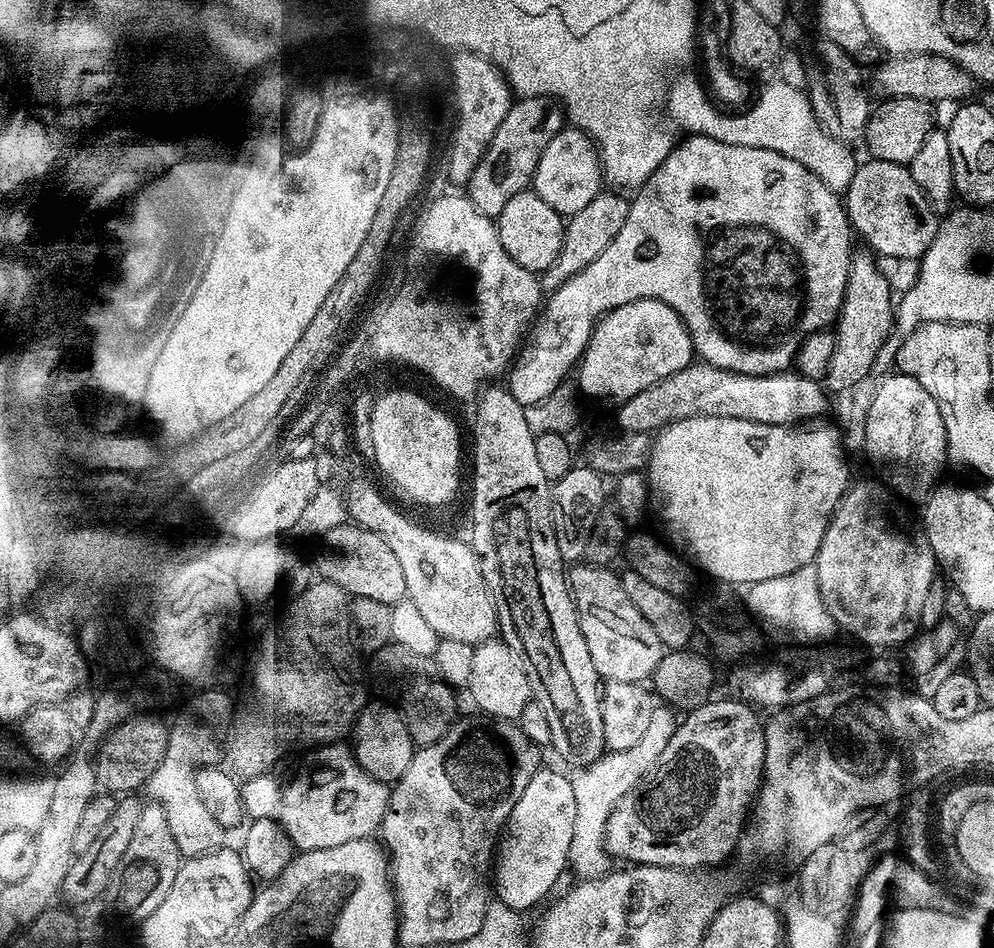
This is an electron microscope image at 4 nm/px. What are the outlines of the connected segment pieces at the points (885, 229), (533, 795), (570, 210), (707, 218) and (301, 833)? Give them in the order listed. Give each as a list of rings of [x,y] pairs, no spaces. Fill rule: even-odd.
[[[874,159],[864,163],[856,169],[850,193],[852,208],[860,219],[859,227],[886,255],[927,257],[936,245],[942,212],[924,195],[924,189],[912,173],[911,163]]]
[[[548,766],[540,767],[534,778],[530,778],[526,790],[522,790],[522,798],[514,802],[514,810],[510,810],[510,818],[499,837],[498,851],[494,856],[495,899],[511,908],[525,910],[553,895],[552,887],[568,868],[575,813],[571,779]]]
[[[565,126],[561,132],[554,134],[554,138],[550,138],[546,150],[542,150],[542,158],[538,158],[538,166],[530,188],[538,194],[538,198],[542,198],[542,202],[546,202],[546,206],[550,206],[565,218],[578,214],[578,210],[590,206],[590,202],[594,202],[594,198],[602,191],[602,169],[596,143],[581,128]]]
[[[687,132],[684,139],[676,145],[676,149],[664,159],[662,166],[658,166],[658,170],[650,174],[650,178],[645,184],[640,185],[633,196],[636,197],[631,197],[628,205],[626,226],[618,230],[618,238],[614,238],[614,242],[610,242],[610,246],[606,246],[606,250],[602,250],[602,254],[598,254],[598,258],[594,258],[590,266],[578,270],[578,274],[574,274],[574,278],[570,278],[562,286],[551,289],[549,296],[552,297],[549,300],[547,297],[546,303],[528,329],[524,342],[516,353],[516,359],[506,373],[506,386],[510,394],[518,398],[520,404],[525,406],[537,404],[550,398],[550,394],[554,394],[554,390],[558,390],[558,386],[565,383],[567,376],[564,375],[568,371],[571,373],[579,365],[580,357],[587,350],[592,329],[597,321],[616,307],[625,306],[626,303],[634,302],[636,299],[657,299],[672,307],[681,316],[693,346],[692,358],[697,365],[724,375],[752,379],[775,379],[777,376],[789,375],[793,371],[794,364],[790,356],[788,358],[787,352],[790,350],[792,352],[797,347],[796,336],[799,332],[801,332],[799,336],[804,338],[822,331],[835,333],[843,323],[843,317],[847,312],[848,287],[852,284],[854,228],[853,225],[848,225],[848,220],[840,209],[841,197],[831,192],[826,182],[822,182],[818,174],[814,174],[814,170],[806,166],[806,162],[770,146],[730,142],[709,132]]]
[[[333,742],[317,747],[316,752],[296,772],[293,780],[275,780],[272,774],[250,776],[243,781],[240,793],[245,813],[252,820],[270,818],[286,830],[293,849],[309,852],[326,850],[330,846],[342,846],[342,842],[354,842],[358,838],[372,838],[379,833],[384,815],[392,807],[392,789],[385,781],[374,778],[362,770],[356,761],[356,753],[344,742]]]

